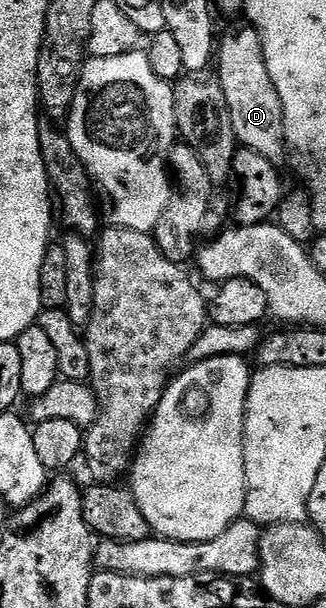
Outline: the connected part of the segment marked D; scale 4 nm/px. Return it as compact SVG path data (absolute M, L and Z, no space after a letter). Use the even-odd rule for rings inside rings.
M247 25L244 31L235 31L218 40L217 82L225 93L225 101L229 105L229 113L233 121L233 133L236 140L246 150L261 153L265 161L276 165L288 158L287 142L283 136L283 106L281 97L273 85L273 77L269 77L269 69L265 65L265 53L259 40L259 32L254 26Z

